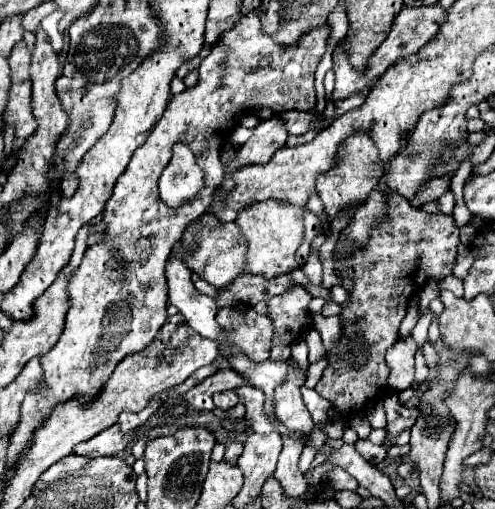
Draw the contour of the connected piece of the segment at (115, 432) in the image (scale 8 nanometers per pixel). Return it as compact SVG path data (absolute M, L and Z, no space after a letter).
M117 425L97 433L93 439L81 443L75 447L77 455L85 457L103 457L103 455L117 455L127 449L129 443L137 439L137 431L131 431L129 435L121 435L121 429Z

